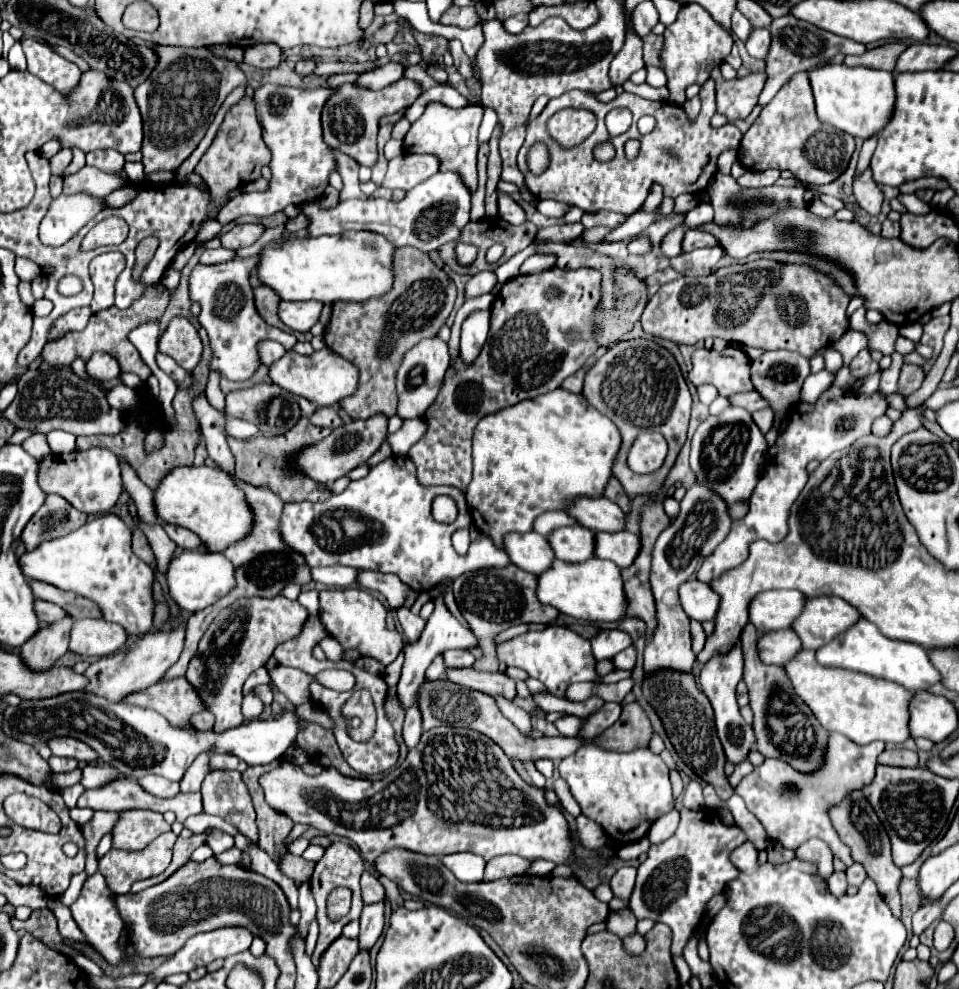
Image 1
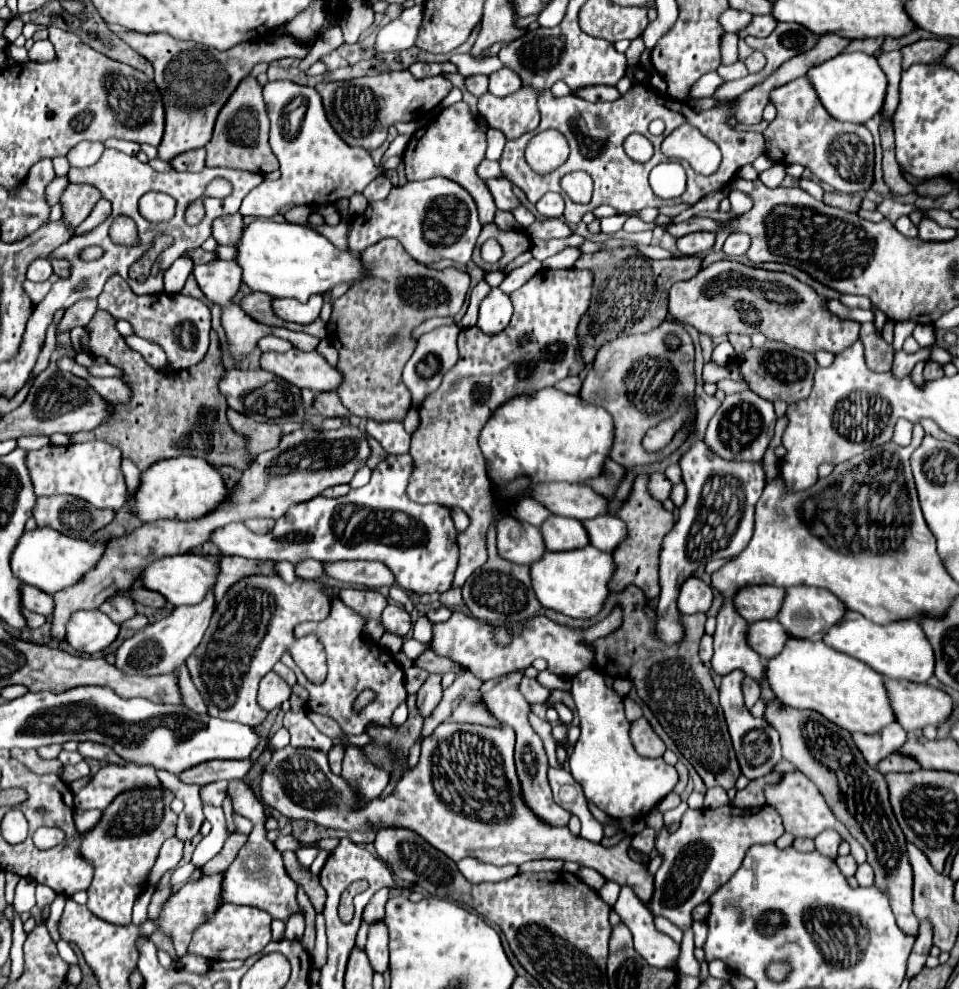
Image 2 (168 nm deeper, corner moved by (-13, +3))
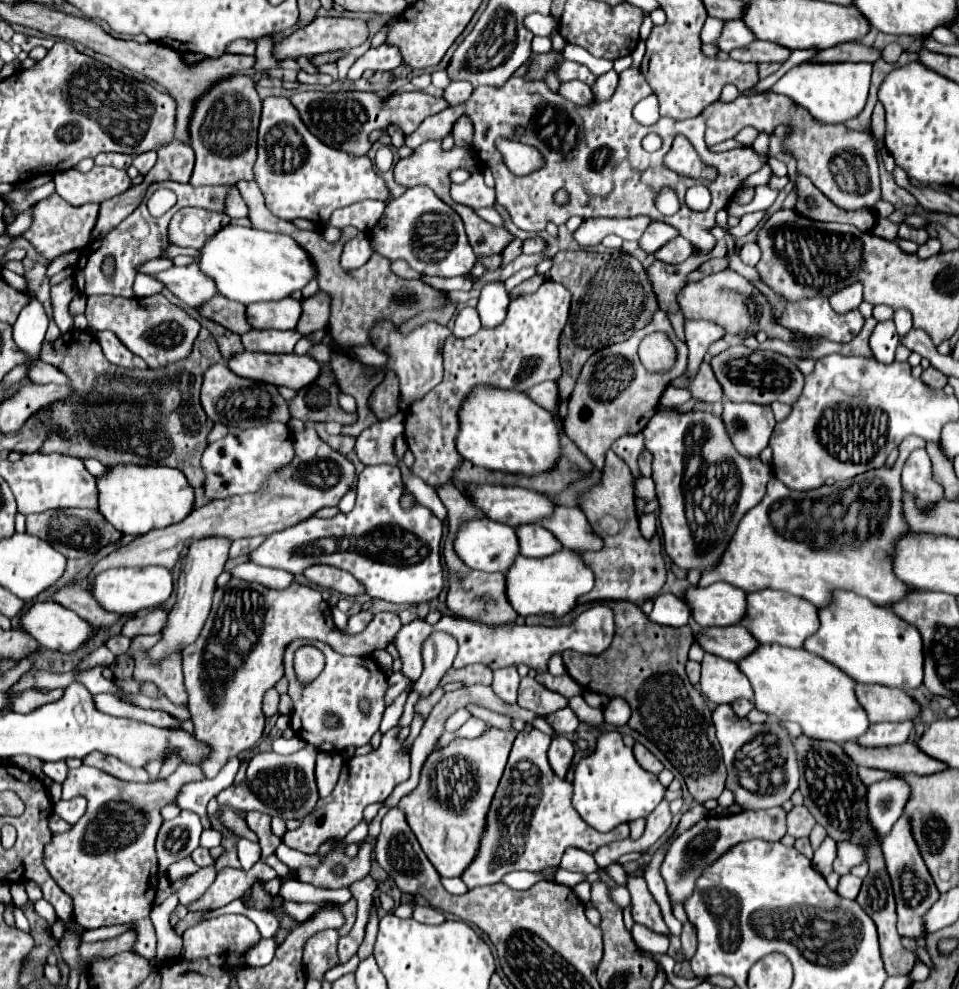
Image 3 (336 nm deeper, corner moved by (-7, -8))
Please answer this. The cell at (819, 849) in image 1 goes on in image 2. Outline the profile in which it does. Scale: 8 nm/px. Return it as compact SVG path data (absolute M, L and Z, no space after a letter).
M823 831L823 833L819 833L817 837L815 837L815 849L821 853L821 855L825 855L825 857L829 857L829 859L837 859L839 855L837 855L837 849L839 849L839 845L841 845L841 835L837 833L837 831Z

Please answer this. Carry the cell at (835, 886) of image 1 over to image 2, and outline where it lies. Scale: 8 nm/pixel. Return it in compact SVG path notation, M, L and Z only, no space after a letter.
M847 855L847 857L839 857L835 863L839 865L839 869L841 869L841 873L843 873L845 877L853 877L855 871L857 871L857 863L855 863L855 859L853 859L851 855Z

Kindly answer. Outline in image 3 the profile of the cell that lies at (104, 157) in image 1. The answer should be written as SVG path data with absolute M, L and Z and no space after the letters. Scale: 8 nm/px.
M99 154L95 158L95 166L113 166L113 168L123 168L127 170L131 166L131 156L127 154Z

